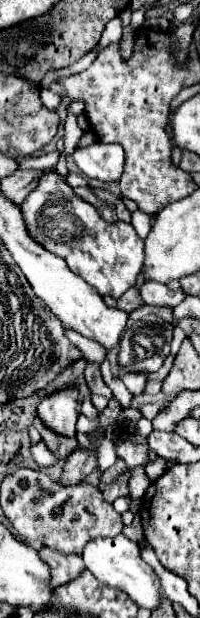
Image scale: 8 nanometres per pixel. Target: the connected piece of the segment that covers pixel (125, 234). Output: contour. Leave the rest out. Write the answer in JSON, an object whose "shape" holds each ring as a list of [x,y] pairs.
{"shape":[[[55,171],[41,177],[37,189],[23,201],[21,211],[25,215],[29,235],[47,251],[65,259],[67,267],[81,275],[99,295],[111,295],[117,299],[135,285],[145,253],[143,241],[137,237],[133,225],[123,221],[103,221],[97,209],[75,197],[66,179]]]}

